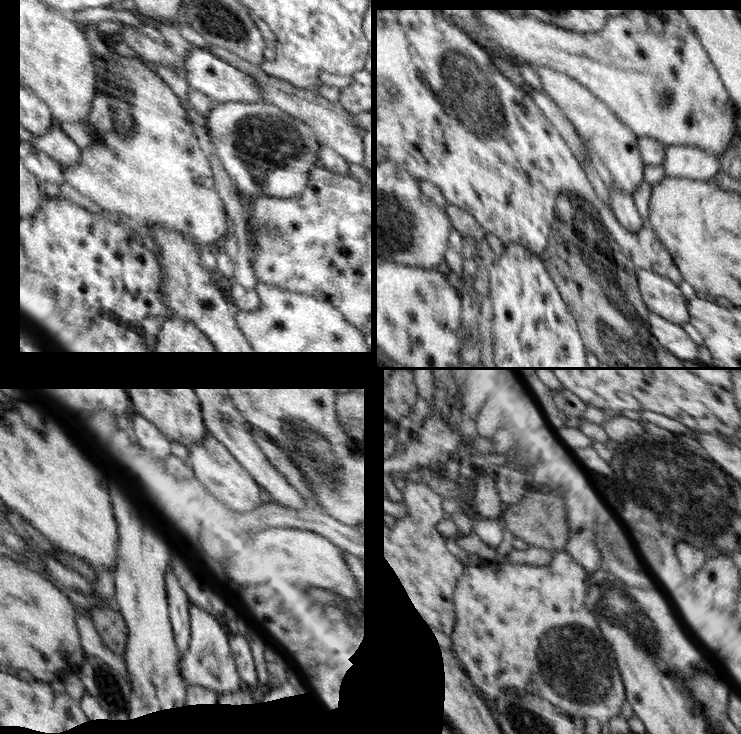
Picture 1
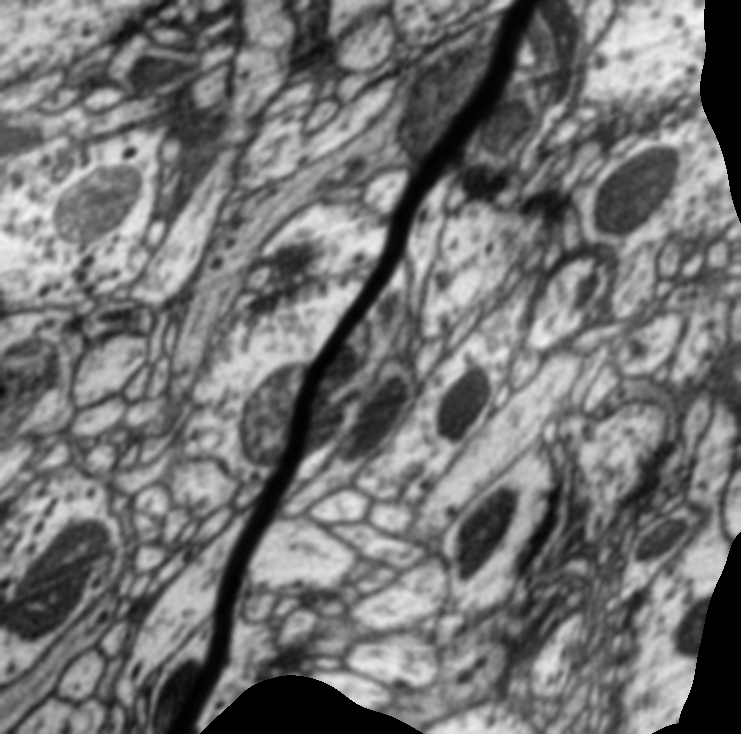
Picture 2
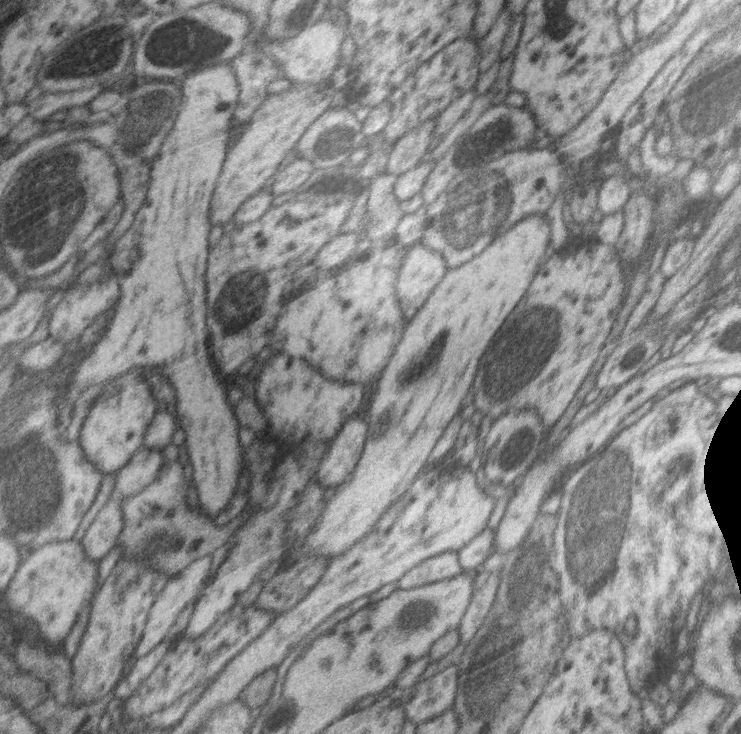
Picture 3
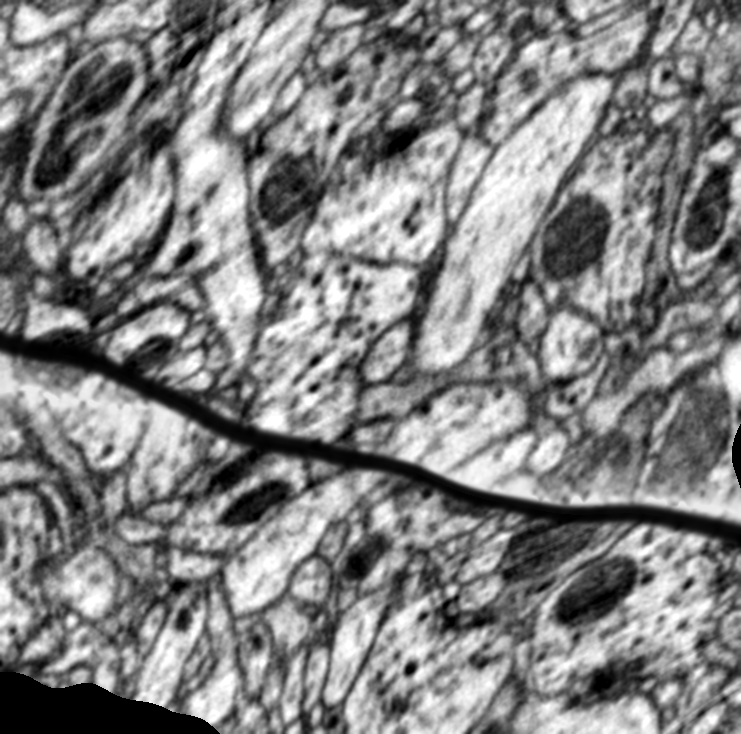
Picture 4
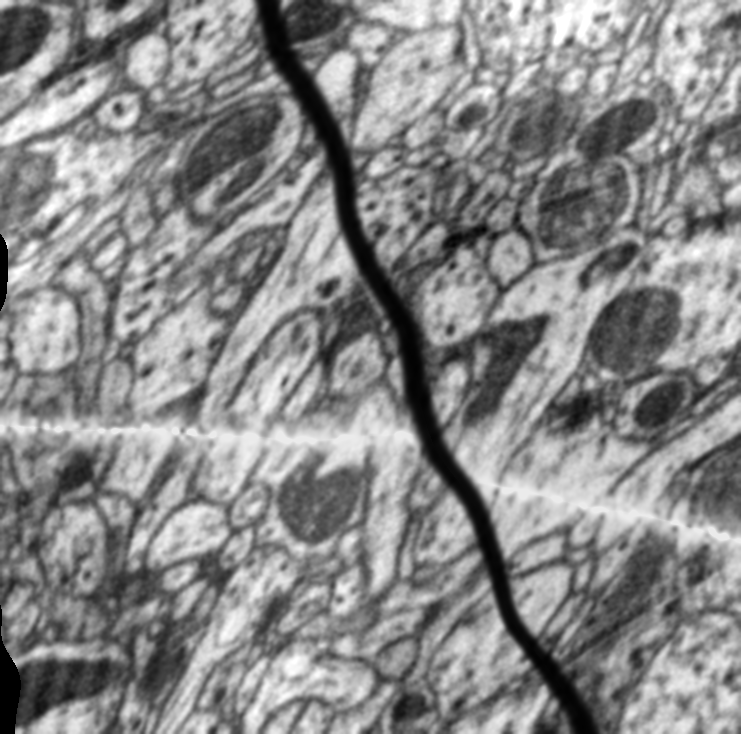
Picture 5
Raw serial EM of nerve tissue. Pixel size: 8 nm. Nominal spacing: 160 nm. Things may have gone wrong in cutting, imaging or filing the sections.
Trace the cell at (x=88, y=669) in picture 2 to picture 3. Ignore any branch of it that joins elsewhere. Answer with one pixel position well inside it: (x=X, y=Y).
(x=427, y=522)

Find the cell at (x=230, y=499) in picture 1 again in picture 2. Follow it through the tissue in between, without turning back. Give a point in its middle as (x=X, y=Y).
(x=112, y=363)

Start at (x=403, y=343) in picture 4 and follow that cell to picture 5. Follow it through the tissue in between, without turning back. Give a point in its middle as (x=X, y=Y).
(x=449, y=388)

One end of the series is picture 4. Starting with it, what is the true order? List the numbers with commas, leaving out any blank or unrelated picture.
4, 3, 5, 1, 2

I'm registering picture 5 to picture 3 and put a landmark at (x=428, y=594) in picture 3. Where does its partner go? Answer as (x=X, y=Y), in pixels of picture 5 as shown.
(x=537, y=577)

